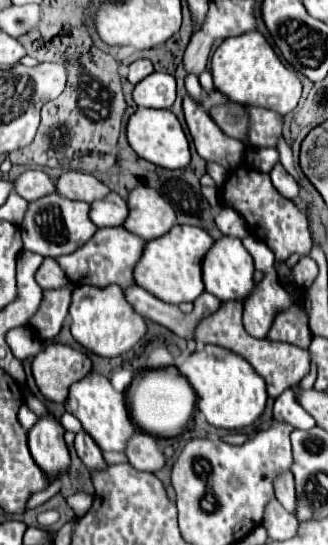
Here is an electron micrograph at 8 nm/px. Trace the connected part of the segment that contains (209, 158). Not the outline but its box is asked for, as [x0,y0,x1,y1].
[184,96,244,170]

